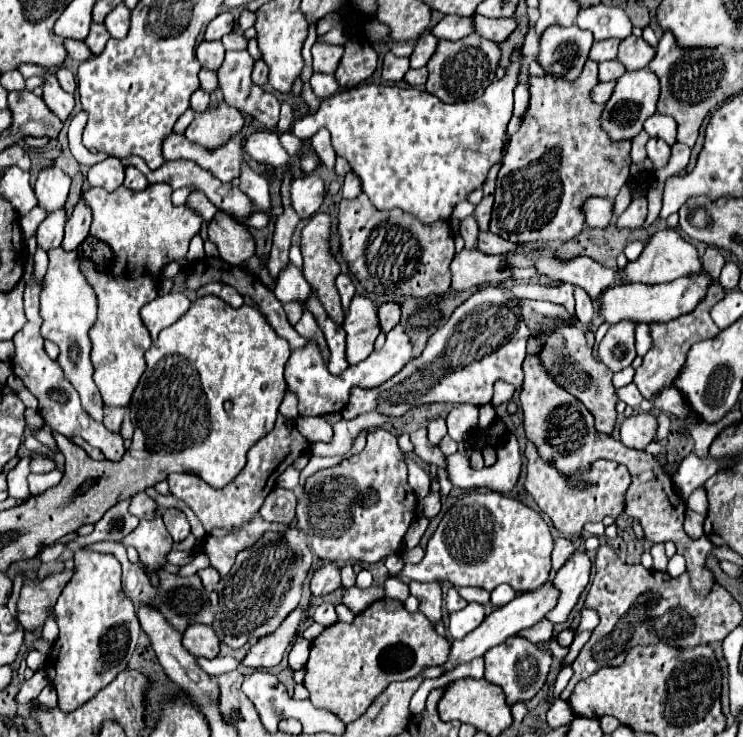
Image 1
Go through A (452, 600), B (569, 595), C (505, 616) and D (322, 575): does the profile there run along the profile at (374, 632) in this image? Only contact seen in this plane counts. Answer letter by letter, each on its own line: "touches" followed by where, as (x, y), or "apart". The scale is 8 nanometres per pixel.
A: apart
B: apart
C: touches (449, 653)
D: apart

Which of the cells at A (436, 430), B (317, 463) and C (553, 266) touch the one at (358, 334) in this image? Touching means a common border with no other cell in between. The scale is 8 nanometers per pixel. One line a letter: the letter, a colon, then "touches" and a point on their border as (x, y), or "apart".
A: apart
B: apart
C: apart

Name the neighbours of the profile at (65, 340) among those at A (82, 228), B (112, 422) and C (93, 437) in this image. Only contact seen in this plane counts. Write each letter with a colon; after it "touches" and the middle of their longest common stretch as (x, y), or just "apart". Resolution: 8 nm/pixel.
A: touches (67, 249)
B: touches (103, 413)
C: touches (77, 392)

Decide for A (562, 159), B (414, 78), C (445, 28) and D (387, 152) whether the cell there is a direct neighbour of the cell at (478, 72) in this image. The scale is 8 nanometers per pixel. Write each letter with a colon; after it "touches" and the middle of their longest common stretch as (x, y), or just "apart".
A: apart
B: touches (427, 76)
C: touches (457, 39)
D: touches (459, 101)

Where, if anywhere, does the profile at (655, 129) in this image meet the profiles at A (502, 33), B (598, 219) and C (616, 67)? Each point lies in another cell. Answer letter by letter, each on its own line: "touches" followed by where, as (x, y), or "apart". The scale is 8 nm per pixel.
A: apart
B: apart
C: apart

